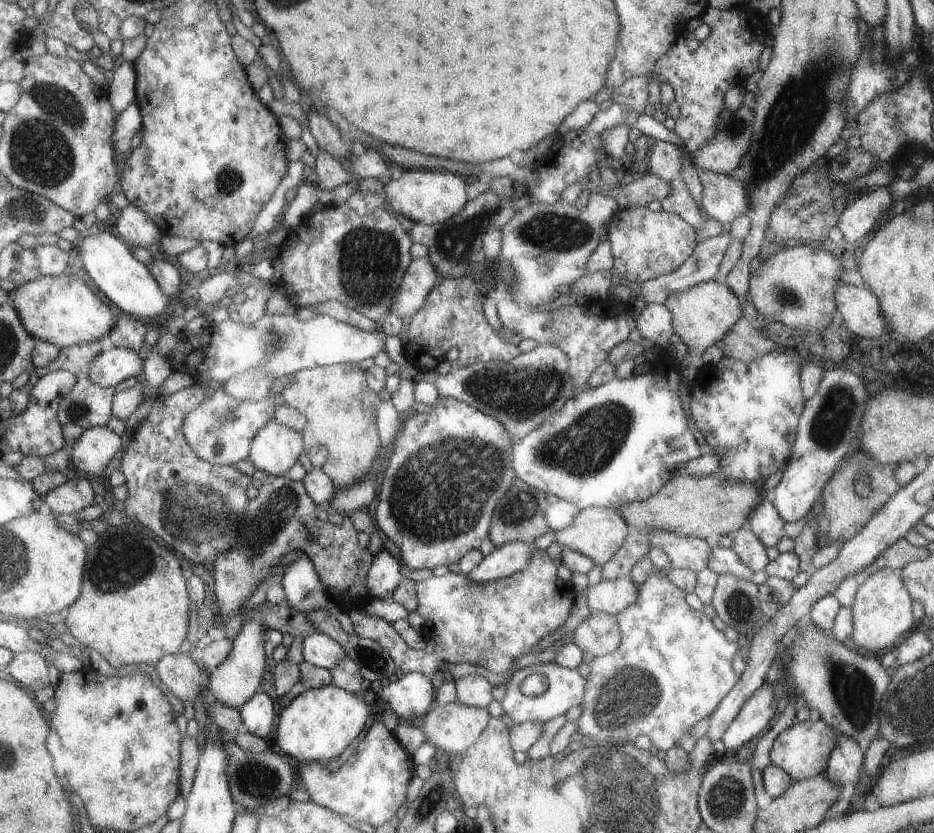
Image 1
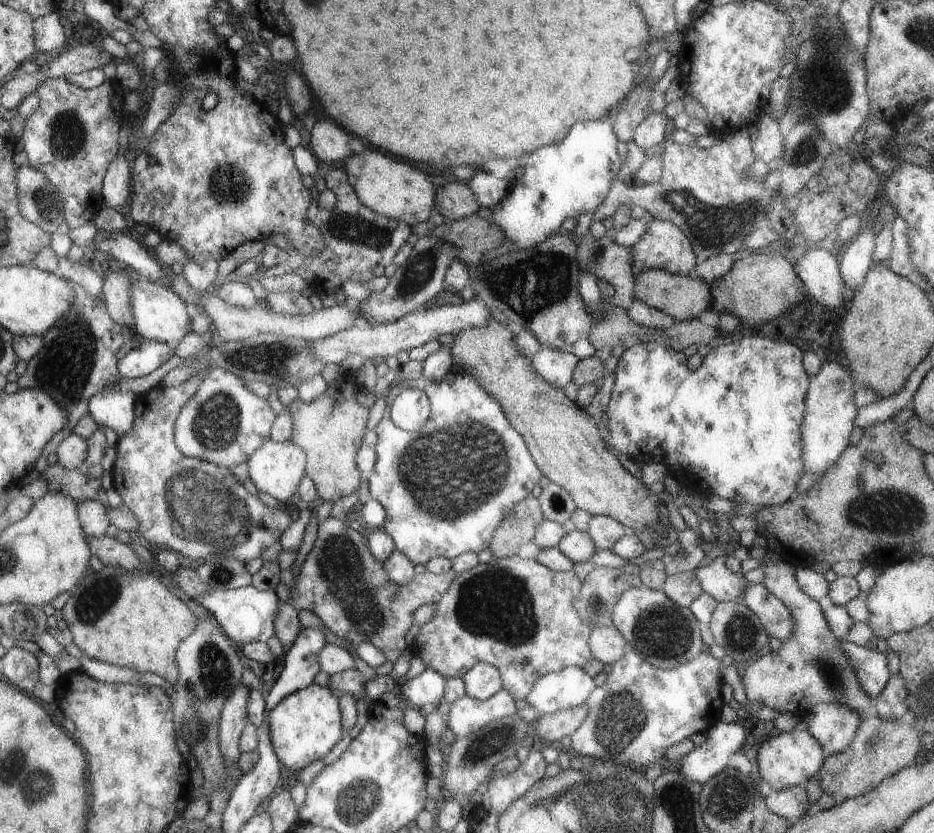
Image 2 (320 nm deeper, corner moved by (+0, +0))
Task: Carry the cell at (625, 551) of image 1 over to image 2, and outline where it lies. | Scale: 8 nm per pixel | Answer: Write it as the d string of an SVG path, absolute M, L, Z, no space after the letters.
M623 565L620 568L600 567L591 570L580 583L572 607L577 616L590 628L612 624L611 609L621 593L631 587L639 587L639 567Z

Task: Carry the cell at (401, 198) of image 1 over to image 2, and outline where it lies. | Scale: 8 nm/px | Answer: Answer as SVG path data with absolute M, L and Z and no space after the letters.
M365 148L361 152L351 153L340 166L345 171L347 182L359 202L377 214L401 220L411 227L427 221L431 209L434 208L436 186L433 180L429 180L430 178L417 170L413 164L399 162L398 158L393 160L383 152Z

